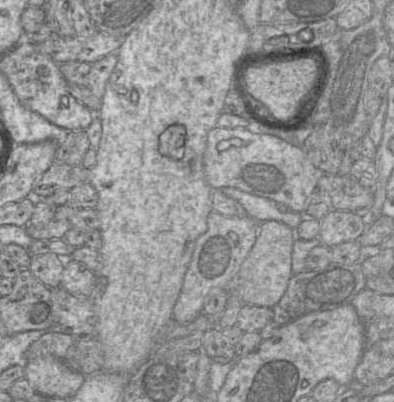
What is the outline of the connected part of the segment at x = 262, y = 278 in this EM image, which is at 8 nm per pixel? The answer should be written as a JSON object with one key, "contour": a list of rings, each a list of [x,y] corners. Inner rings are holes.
{"contour":[[[282,222],[259,224],[255,244],[232,284],[232,291],[244,305],[273,308],[280,301],[292,276],[291,256],[295,238],[295,230]]]}

